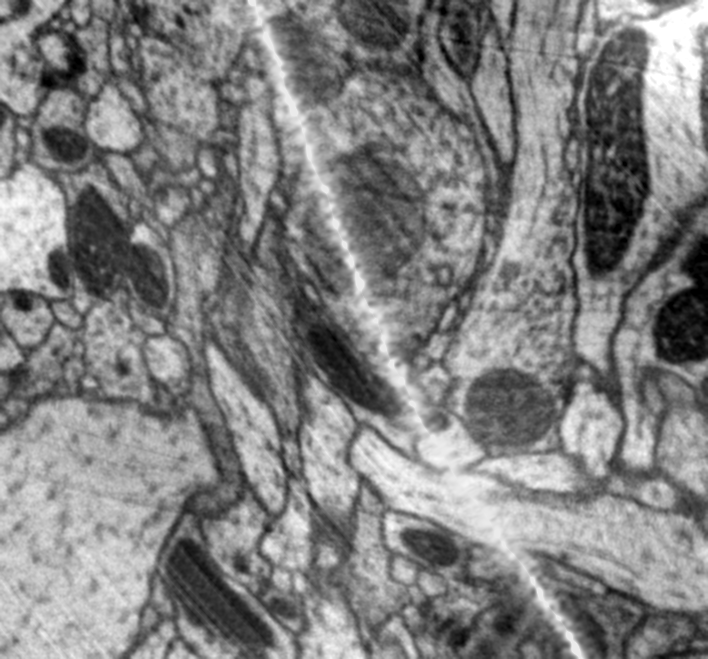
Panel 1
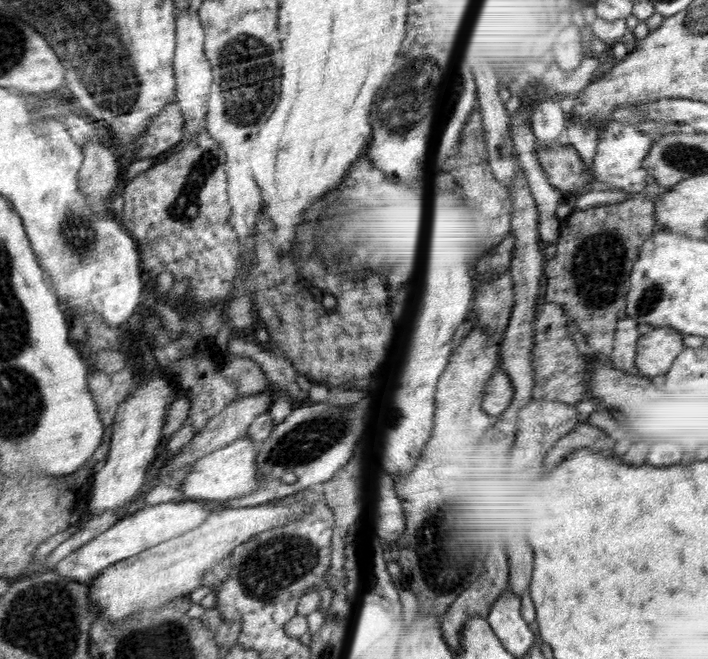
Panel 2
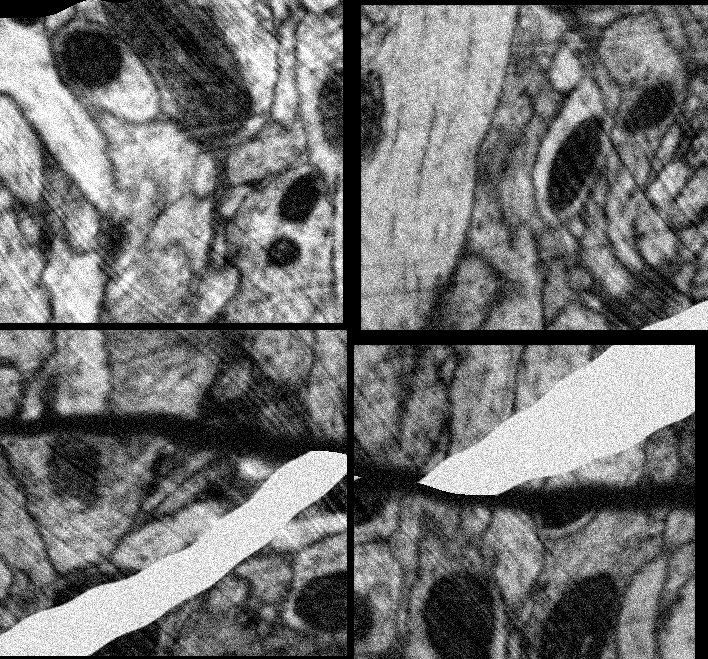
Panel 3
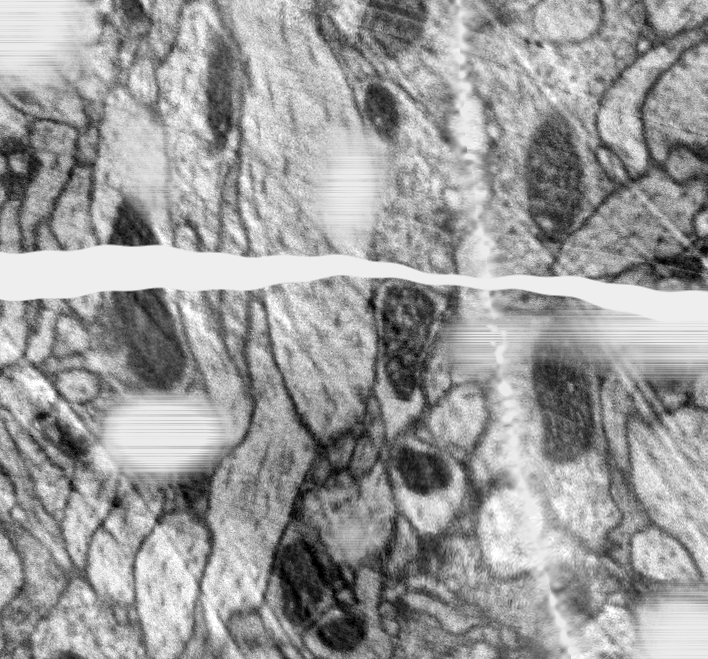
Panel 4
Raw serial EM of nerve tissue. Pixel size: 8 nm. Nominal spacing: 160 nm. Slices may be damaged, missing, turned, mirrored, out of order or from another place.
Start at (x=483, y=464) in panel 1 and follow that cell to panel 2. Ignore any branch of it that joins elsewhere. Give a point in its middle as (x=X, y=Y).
(x=148, y=526)

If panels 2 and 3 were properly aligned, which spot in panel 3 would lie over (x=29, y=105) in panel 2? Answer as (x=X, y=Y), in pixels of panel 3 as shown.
(x=126, y=134)

